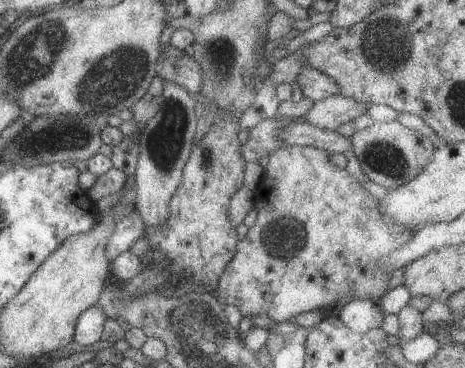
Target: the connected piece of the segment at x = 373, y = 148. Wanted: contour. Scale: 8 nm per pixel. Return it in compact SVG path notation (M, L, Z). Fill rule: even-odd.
M399 121L373 122L362 131L356 131L349 137L351 150L359 162L362 176L383 188L396 189L416 177L432 158L434 148L428 138L416 130L403 126Z

